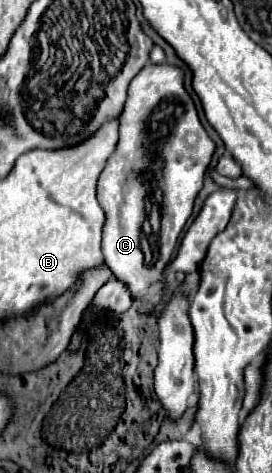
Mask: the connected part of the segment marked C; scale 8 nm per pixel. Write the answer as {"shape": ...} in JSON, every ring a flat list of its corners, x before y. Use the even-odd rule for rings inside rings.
{"shape":[[148,63,142,67,142,71,132,79,128,87,128,99,120,117,118,149,108,159,108,165,98,181,98,201,106,211,102,253,108,269,128,287,134,303,138,303,136,309,142,315,152,315,152,311,156,311,156,307,164,301,164,269,170,263,176,239,192,213,194,199,202,189,204,173,212,159,212,153,214,141,202,127,196,105,184,89,184,71,168,63]]}

